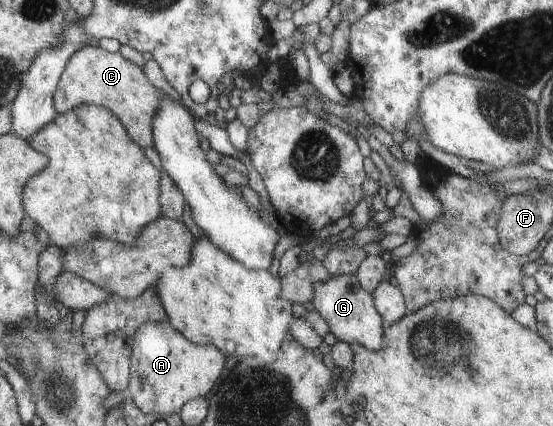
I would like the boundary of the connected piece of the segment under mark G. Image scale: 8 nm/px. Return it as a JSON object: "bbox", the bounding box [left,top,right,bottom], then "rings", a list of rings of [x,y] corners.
{"bbox":[310,274,385,350],"rings":[[[356,274],[330,275],[325,282],[318,282],[314,285],[310,302],[337,341],[348,345],[357,343],[367,350],[377,350],[382,347],[382,334],[385,328],[382,325],[382,315],[374,306],[373,294],[360,285]]]}

